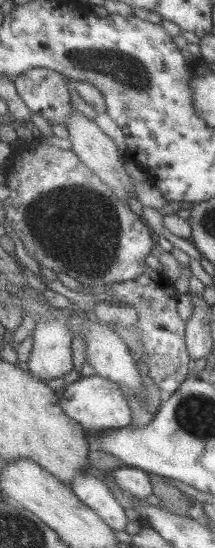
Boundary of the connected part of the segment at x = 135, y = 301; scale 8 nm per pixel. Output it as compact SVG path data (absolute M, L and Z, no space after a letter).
M147 267L145 273L132 281L114 283L103 296L121 304L130 305L139 312L139 330L145 342L145 356L151 378L157 382L165 396L170 396L181 388L181 384L193 372L191 354L186 342L188 322L177 312L179 290L174 281L164 271Z

